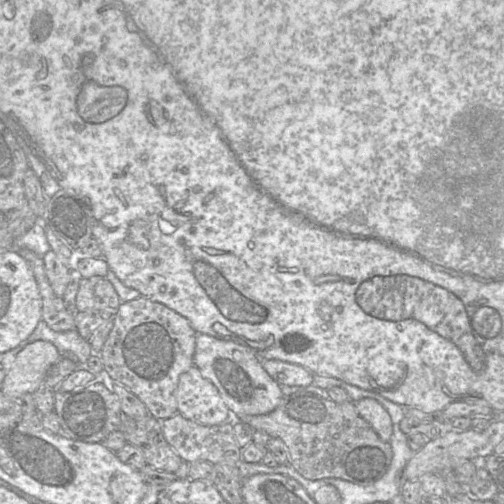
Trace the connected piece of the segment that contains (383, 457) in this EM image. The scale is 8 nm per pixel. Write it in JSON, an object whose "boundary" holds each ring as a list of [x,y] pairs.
{"boundary":[[[313,384],[301,386],[289,395],[283,395],[279,405],[262,415],[233,417],[253,429],[281,439],[289,451],[289,464],[309,480],[340,478],[368,485],[379,480],[387,471],[393,451],[372,426],[358,413],[354,402],[337,403],[330,399],[326,389]]]}

